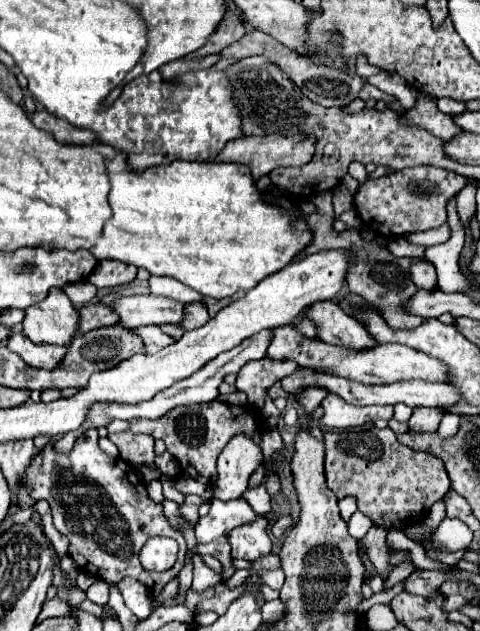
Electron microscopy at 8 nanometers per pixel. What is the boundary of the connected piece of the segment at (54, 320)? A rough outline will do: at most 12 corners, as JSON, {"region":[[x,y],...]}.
{"region":[[61,288],[27,308],[23,332],[69,346],[79,310]]}

